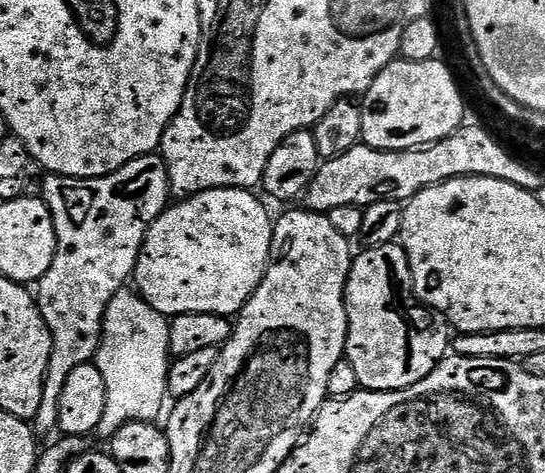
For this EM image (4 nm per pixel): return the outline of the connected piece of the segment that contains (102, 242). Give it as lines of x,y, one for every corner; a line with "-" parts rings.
159,154
140,156
111,174
90,180
52,174
44,178
43,199
51,210
57,249
51,270
35,285
37,308
53,339
43,402
39,402
35,421
38,433
57,423
59,394
63,394
67,374
96,357
107,306
130,283
147,230
171,203
167,166

